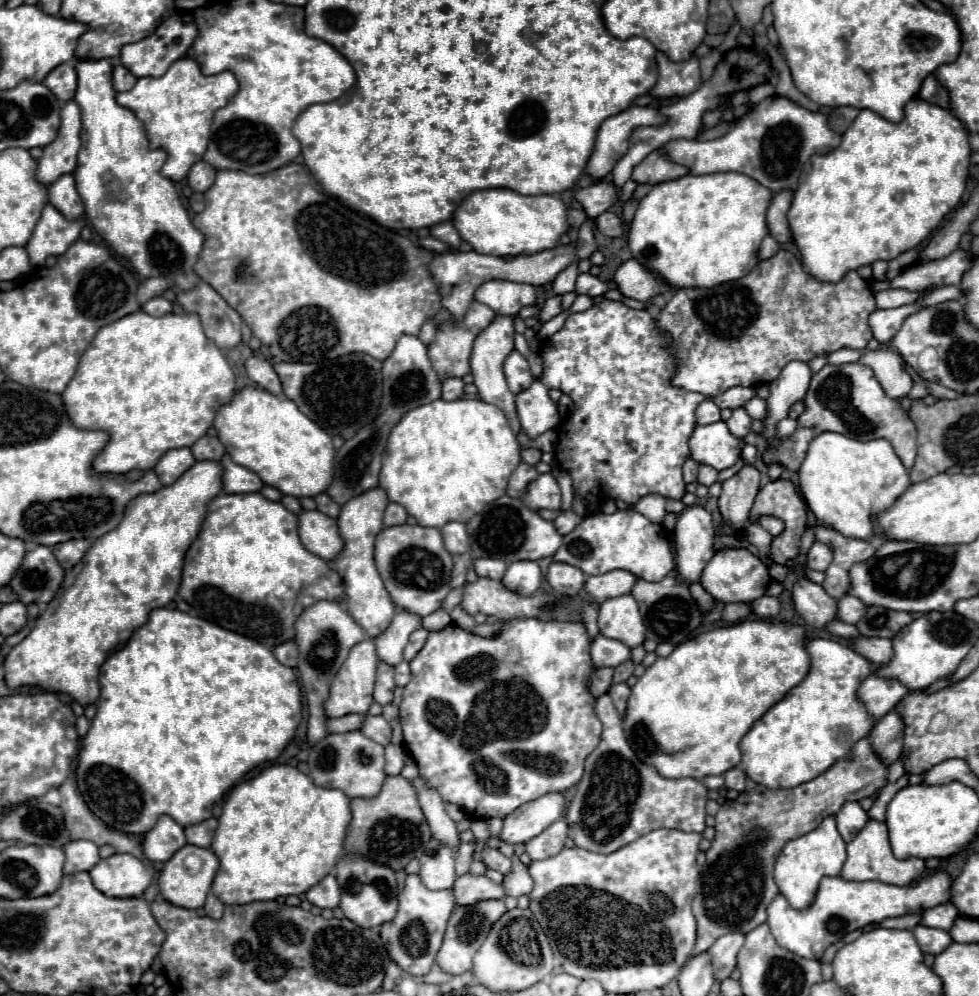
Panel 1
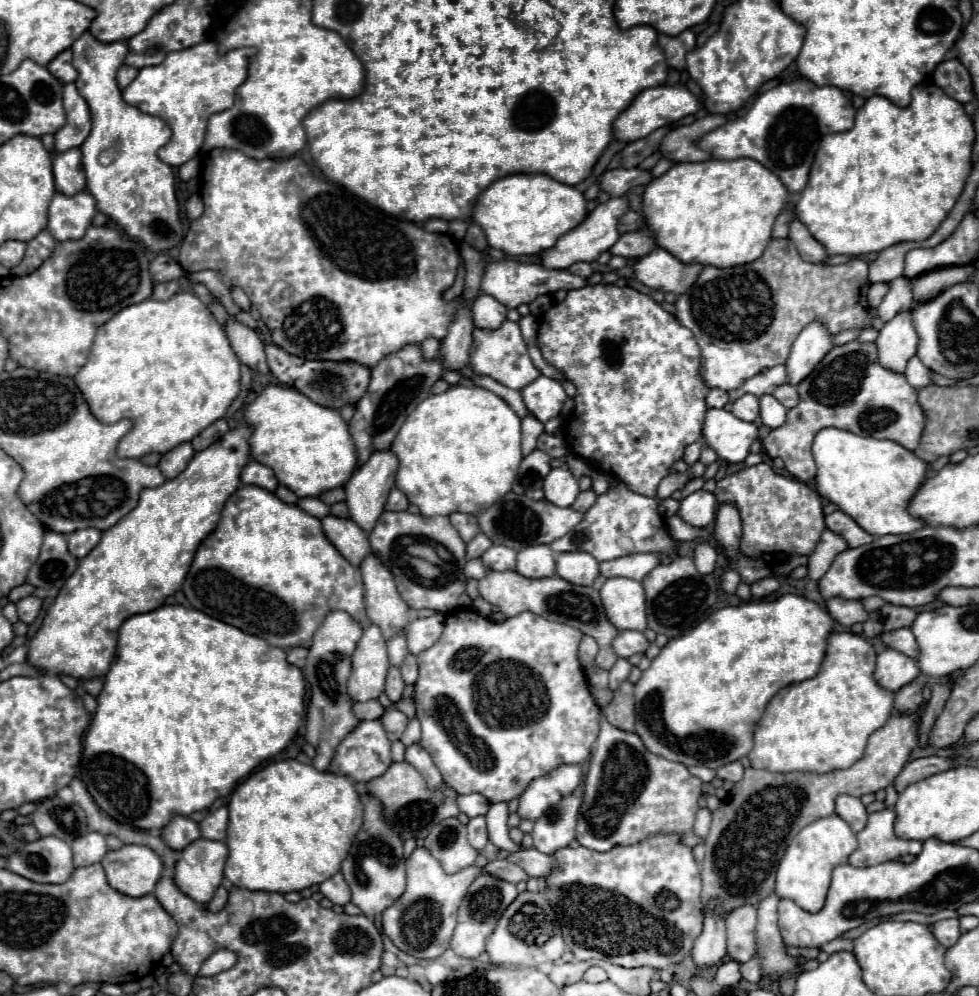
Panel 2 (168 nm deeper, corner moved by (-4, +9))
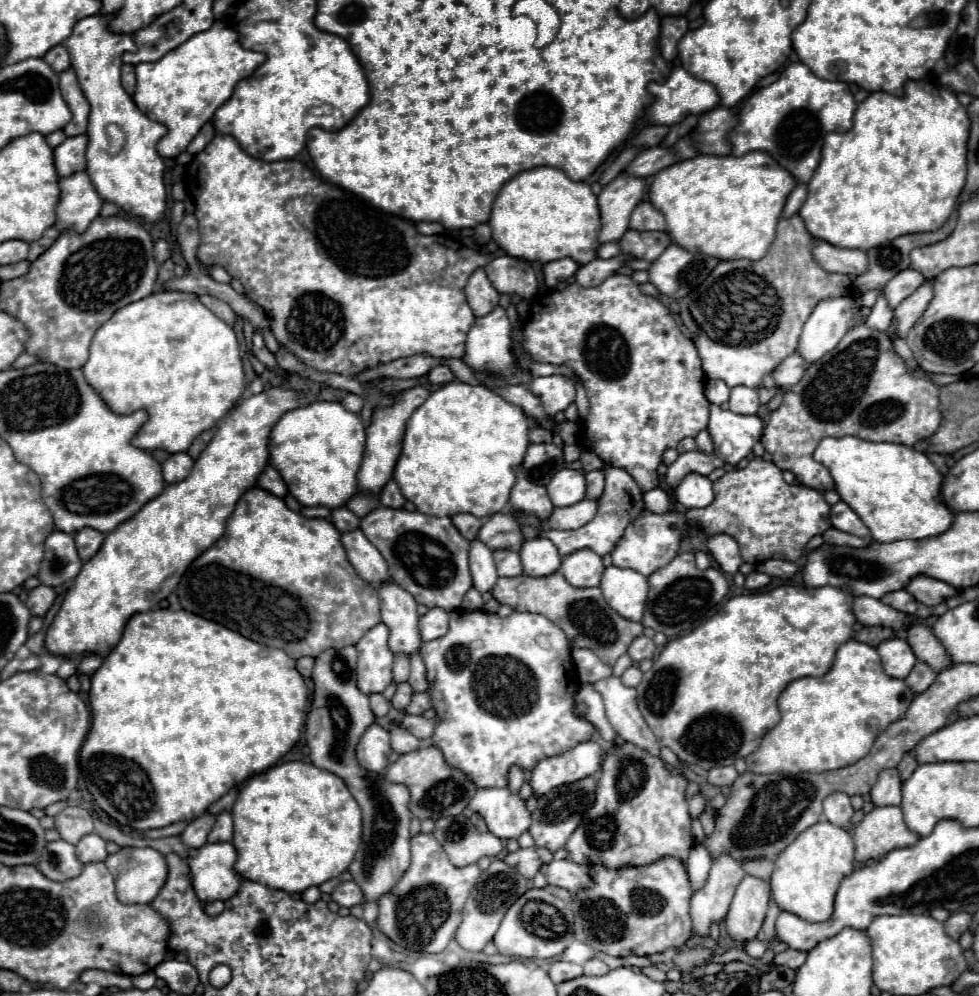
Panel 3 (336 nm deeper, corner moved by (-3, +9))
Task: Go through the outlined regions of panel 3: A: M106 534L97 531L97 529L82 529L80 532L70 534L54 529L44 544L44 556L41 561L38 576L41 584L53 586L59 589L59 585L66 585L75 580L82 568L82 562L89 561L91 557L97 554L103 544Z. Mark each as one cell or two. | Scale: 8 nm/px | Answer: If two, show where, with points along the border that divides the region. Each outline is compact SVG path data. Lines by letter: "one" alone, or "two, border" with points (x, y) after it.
A: two, border (74, 534), (73, 538), (77, 556), (82, 561)

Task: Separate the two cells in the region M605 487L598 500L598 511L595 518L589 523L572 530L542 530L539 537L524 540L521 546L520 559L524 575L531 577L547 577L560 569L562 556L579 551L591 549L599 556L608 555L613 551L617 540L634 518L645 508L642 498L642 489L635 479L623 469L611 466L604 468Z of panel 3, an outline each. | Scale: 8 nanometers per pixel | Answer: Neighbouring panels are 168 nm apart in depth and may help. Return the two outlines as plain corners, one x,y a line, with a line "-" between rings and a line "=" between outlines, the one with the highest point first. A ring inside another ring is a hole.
611,466
604,468
605,487
598,500
598,511
595,518
589,523
572,530
542,530
540,536
546,537
555,544
560,556
579,551
579,549
591,549
599,556
608,555
613,551
617,540
621,538
623,531
634,518
645,508
642,498
642,489
635,479
623,469
=
546,537
524,540
519,550
524,575
547,577
560,569
562,556
557,547

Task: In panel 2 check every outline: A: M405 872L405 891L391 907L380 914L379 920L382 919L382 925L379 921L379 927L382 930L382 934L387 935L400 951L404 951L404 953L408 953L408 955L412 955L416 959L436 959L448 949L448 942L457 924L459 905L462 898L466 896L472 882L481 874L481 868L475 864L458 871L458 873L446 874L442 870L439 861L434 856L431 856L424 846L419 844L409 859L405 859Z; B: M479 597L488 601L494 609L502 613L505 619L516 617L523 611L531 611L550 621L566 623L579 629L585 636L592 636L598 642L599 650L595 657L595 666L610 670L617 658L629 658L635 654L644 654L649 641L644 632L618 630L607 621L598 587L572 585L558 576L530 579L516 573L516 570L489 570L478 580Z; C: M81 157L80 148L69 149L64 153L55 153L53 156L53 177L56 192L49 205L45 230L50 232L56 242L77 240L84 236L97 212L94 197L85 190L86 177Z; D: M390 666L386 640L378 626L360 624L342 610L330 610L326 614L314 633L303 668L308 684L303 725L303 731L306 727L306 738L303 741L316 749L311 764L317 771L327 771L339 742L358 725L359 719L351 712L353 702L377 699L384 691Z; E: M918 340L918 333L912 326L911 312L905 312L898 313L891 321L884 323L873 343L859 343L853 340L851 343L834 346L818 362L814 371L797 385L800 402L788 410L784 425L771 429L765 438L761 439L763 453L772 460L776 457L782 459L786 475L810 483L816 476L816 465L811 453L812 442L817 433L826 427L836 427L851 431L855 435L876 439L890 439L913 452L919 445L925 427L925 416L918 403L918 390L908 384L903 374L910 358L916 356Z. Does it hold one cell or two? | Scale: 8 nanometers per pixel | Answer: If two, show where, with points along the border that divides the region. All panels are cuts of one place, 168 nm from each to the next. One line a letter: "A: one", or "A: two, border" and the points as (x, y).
A: one
B: two, border (619, 630), (610, 642), (610, 647), (617, 657)
C: two, border (85, 190), (71, 196), (56, 192)
D: two, border (364, 625), (350, 657), (350, 671), (346, 680), (346, 691), (353, 701)
E: two, border (875, 342), (877, 361), (890, 371), (902, 374)

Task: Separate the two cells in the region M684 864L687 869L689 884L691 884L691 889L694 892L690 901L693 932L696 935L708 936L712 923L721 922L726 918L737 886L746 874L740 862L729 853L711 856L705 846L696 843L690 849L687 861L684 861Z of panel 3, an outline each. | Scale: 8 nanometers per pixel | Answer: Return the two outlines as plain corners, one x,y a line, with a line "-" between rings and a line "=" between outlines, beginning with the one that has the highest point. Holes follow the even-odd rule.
695,843
694,847
690,849
687,861
684,861
684,864
693,892
697,892
705,886
712,865
711,857
707,848
702,844
=
729,853
711,857
711,869
705,886
694,892
690,901
690,916
696,935
710,935
710,926
726,918
739,882
746,874
740,862

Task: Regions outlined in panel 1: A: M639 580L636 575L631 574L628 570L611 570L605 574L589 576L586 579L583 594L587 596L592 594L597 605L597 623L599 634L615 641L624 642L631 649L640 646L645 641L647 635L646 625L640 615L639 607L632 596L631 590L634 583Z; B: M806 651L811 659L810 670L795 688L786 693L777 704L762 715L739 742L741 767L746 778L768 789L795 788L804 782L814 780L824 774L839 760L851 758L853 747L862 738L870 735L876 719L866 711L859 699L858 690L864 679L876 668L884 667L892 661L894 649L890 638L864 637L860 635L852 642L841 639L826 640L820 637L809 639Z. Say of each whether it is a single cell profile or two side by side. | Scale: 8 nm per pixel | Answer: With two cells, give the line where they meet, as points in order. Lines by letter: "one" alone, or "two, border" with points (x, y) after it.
A: two, border (630, 593), (608, 597), (597, 605)
B: two, border (852, 642), (852, 646), (874, 667)

